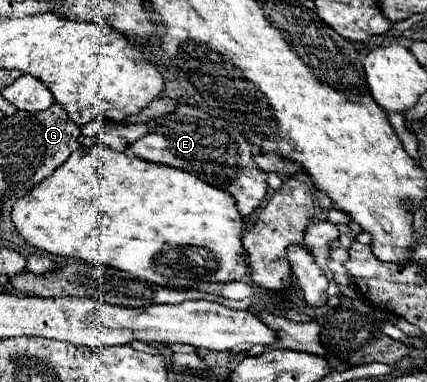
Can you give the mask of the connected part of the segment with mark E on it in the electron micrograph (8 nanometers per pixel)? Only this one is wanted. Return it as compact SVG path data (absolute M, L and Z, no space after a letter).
M177 104L177 108L165 114L159 122L159 130L135 140L127 150L149 162L187 170L201 180L227 190L237 200L237 208L243 218L253 214L265 200L267 174L253 162L251 144L229 122L213 118L195 106Z

